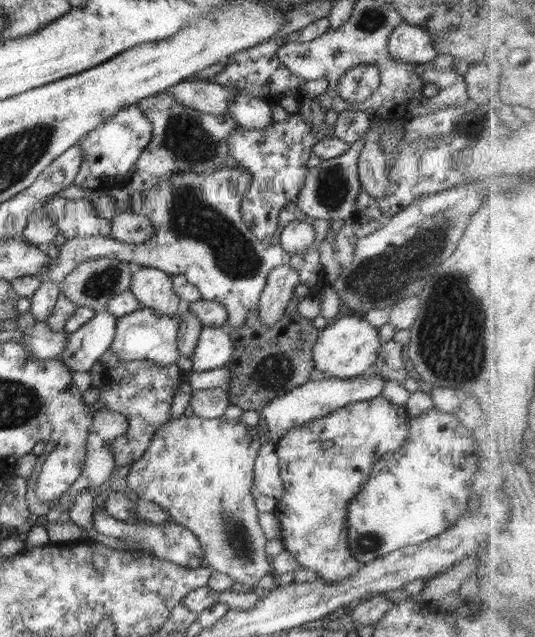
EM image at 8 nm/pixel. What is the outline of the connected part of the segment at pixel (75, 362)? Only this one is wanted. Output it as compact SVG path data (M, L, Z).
M96 310L91 321L68 335L62 357L70 371L91 371L99 358L110 349L118 317L107 310Z

